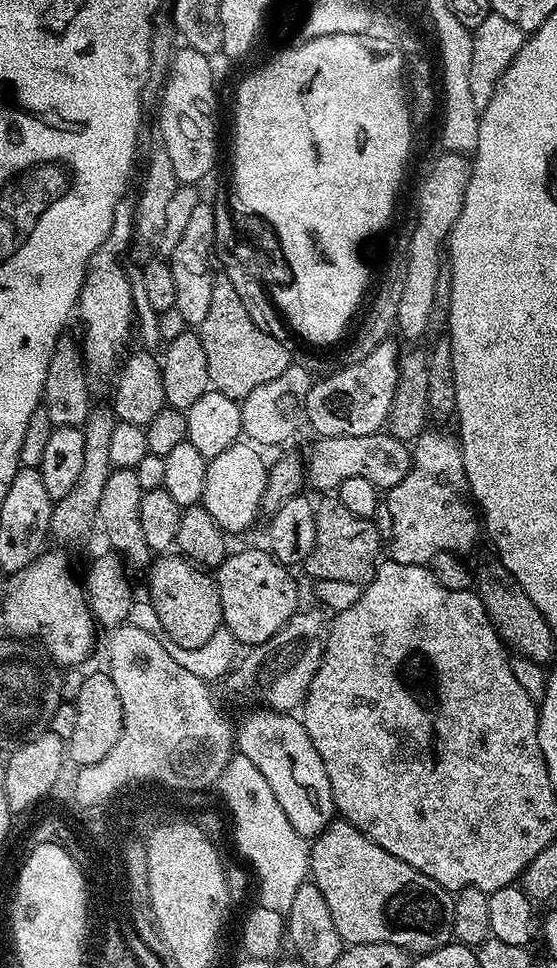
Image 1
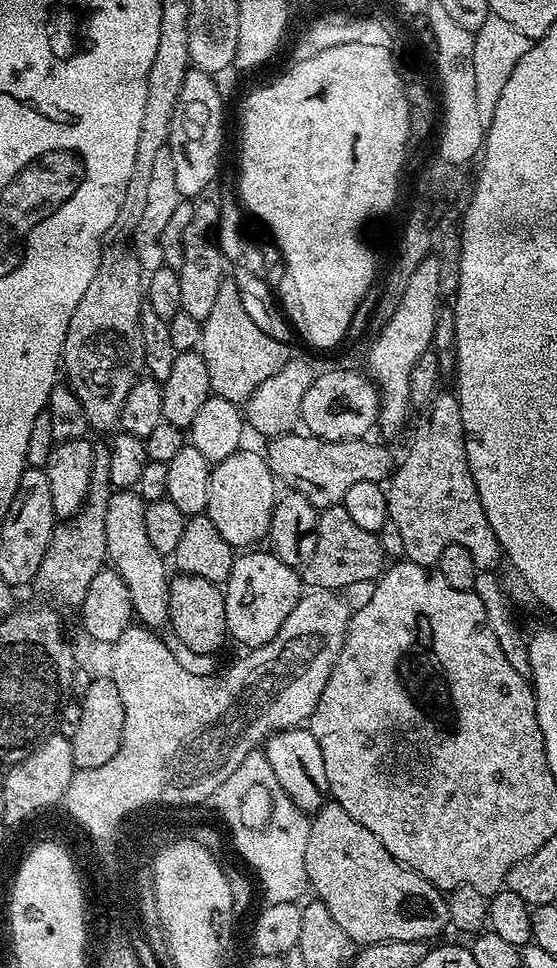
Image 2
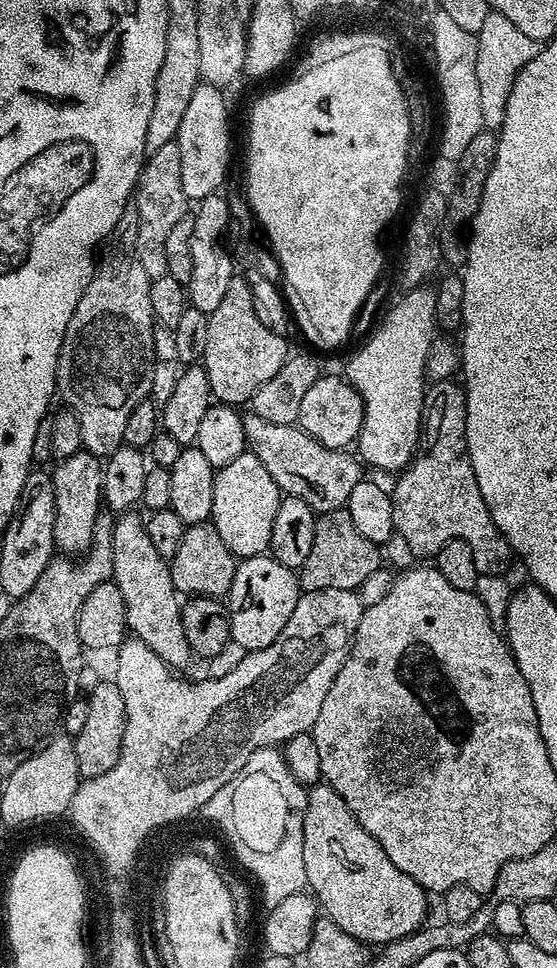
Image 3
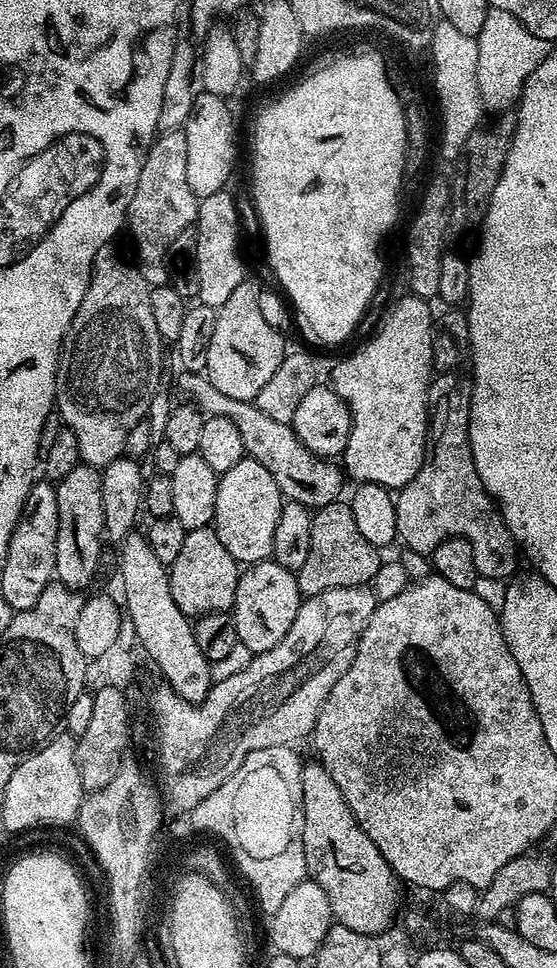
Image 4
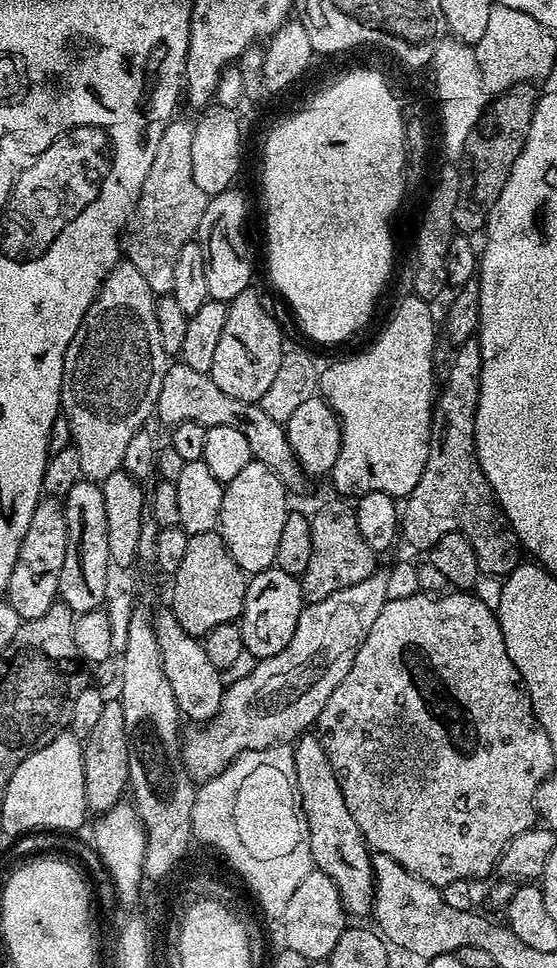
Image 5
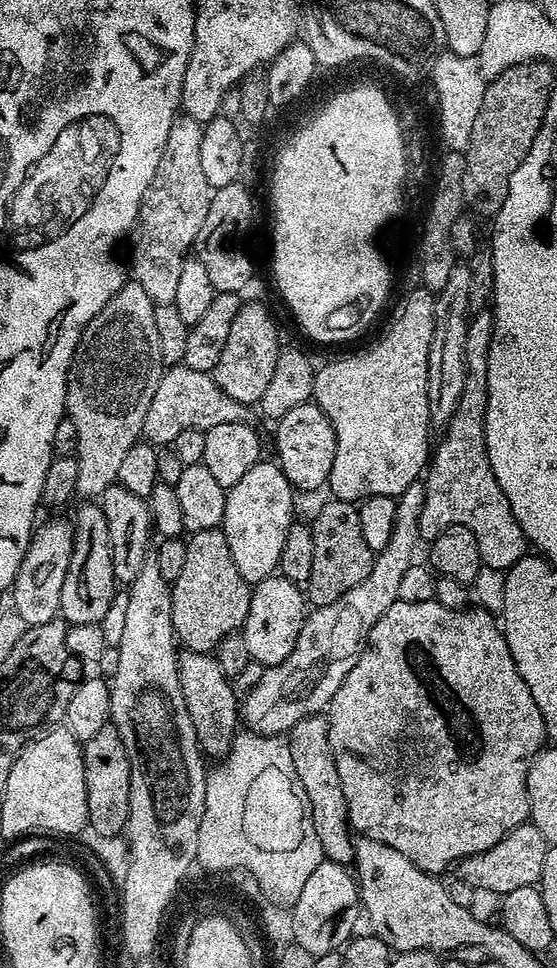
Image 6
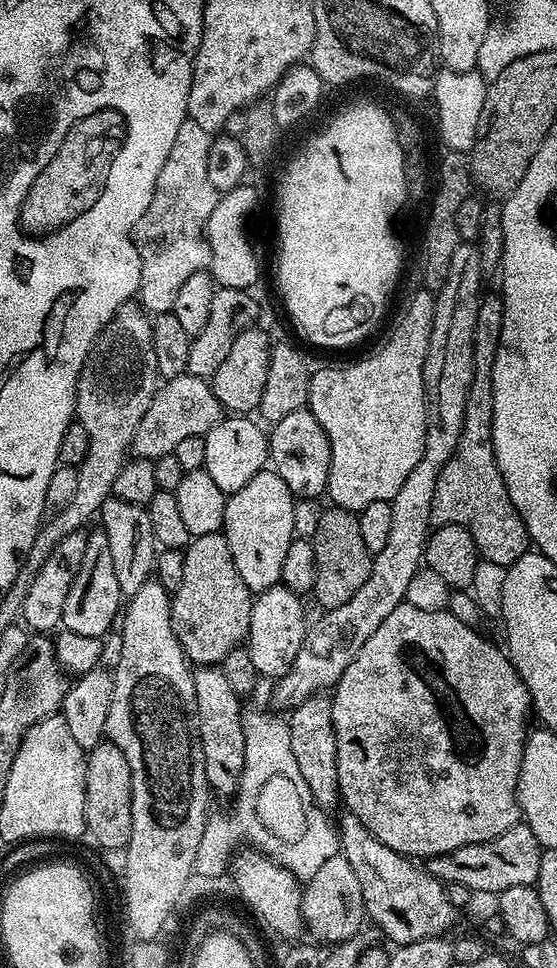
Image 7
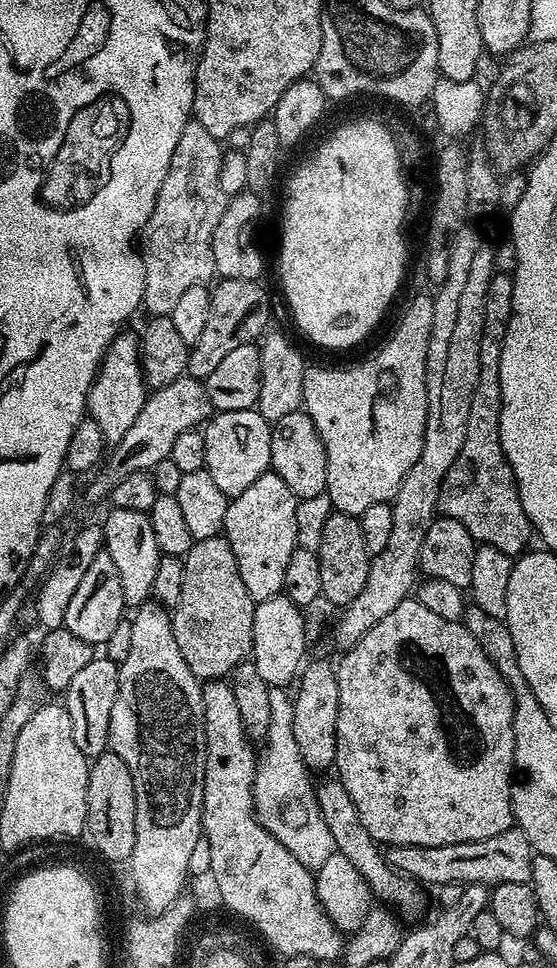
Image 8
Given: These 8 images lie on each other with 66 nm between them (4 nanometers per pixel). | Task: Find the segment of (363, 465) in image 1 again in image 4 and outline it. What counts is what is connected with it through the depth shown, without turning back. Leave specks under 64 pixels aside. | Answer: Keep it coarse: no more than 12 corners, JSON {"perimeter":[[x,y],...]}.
{"perimeter":[[207,375],[180,388],[205,417],[230,418],[242,446],[285,501],[337,503],[346,476],[315,456],[291,424],[214,390]]}

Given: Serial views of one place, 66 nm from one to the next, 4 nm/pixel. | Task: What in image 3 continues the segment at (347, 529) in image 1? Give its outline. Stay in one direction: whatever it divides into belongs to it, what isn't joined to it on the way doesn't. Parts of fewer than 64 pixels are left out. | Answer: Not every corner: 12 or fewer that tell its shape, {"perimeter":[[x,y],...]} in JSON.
{"perimeter":[[347,507],[316,521],[304,592],[356,590],[382,567]]}

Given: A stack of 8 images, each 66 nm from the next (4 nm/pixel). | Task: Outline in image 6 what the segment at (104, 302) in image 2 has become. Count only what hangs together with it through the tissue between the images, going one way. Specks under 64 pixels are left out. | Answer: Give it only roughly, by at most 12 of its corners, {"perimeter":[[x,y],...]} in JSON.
{"perimeter":[[125,282],[68,371],[77,493],[99,498],[166,370],[150,294]]}

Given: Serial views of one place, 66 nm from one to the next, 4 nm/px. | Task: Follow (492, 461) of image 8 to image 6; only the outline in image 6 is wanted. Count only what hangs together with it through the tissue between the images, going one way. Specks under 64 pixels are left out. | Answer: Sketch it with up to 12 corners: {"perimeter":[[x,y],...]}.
{"perimeter":[[491,311],[466,330],[462,396],[426,468],[420,534],[466,526],[481,565],[530,545],[484,445]]}

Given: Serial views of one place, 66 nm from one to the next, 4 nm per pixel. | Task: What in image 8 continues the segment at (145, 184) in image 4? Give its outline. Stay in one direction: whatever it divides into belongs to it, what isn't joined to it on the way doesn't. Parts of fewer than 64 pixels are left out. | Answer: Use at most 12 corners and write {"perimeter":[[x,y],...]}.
{"perimeter":[[191,119],[140,229],[143,307],[216,276],[221,141]]}

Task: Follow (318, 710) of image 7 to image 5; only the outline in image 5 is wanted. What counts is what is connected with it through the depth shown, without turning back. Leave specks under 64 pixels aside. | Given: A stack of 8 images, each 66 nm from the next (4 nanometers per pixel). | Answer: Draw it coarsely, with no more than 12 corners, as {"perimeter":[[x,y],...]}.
{"perimeter":[[324,741],[291,745],[312,863],[371,913],[372,857]]}

